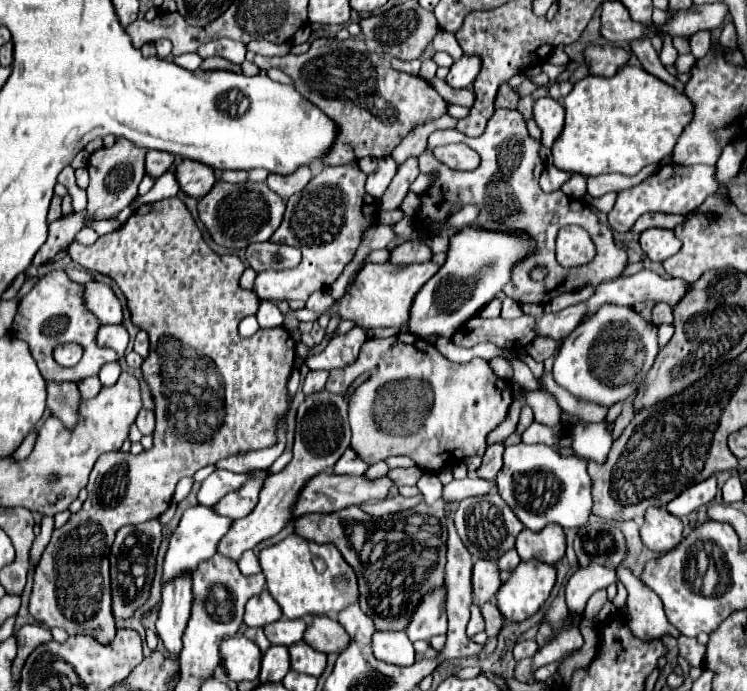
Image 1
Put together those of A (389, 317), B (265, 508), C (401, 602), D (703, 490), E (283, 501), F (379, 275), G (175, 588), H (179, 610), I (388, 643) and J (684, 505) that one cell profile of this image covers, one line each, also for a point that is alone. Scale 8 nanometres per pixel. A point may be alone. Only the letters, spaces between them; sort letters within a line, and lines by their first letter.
A F
B E
C
D J
G H
I

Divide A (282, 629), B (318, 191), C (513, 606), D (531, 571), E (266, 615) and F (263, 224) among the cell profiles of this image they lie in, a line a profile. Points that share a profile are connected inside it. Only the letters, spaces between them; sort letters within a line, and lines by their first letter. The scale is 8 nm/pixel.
A
B
C D
E
F

